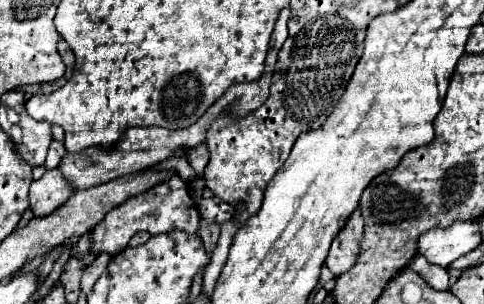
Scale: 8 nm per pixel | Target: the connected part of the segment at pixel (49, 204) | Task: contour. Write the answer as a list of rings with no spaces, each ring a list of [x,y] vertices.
[[[59,167],[57,169],[47,169],[45,175],[39,181],[31,183],[29,203],[31,203],[31,209],[33,209],[35,217],[41,217],[41,215],[53,213],[73,193],[75,193],[73,185],[69,185],[69,181],[65,181],[63,173],[59,173]]]

